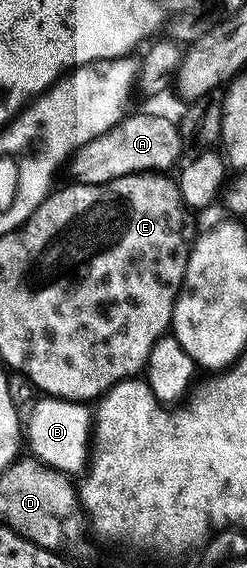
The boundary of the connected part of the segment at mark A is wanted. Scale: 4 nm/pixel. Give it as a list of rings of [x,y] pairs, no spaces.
[[[134,113],[81,147],[82,175],[79,184],[104,185],[107,181],[129,177],[132,173],[168,171],[179,159],[180,133],[175,123],[156,113]]]

